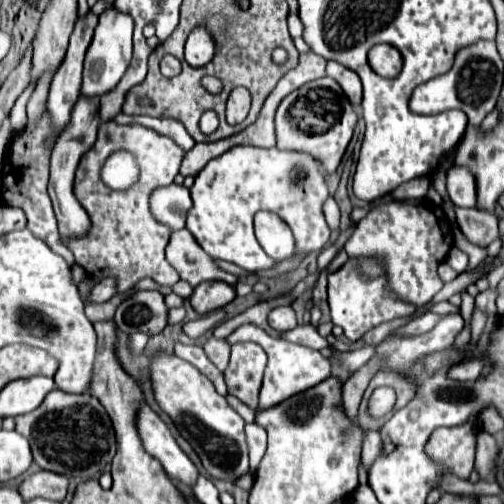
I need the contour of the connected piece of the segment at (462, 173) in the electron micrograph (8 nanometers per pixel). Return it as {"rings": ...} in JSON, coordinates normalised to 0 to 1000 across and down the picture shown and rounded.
{"rings":[[[901,329],[887,341],[887,381],[909,411],[935,413],[944,405],[944,359],[929,333]]]}

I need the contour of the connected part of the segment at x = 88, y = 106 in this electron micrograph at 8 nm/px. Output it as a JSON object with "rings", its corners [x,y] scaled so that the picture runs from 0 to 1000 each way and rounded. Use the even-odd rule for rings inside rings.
{"rings":[[[159,190],[159,198],[143,214],[139,246],[119,266],[119,274],[115,274],[115,282],[103,298],[95,385],[103,393],[103,409],[107,409],[107,425],[111,425],[111,437],[115,437],[115,456],[119,456],[123,476],[167,472],[179,460],[179,433],[147,389],[147,345],[151,345],[151,333],[155,333],[155,321],[159,321],[163,306],[175,302],[190,282],[190,262],[194,262],[194,250],[198,250],[194,202],[198,202],[198,194],[163,194]]]}

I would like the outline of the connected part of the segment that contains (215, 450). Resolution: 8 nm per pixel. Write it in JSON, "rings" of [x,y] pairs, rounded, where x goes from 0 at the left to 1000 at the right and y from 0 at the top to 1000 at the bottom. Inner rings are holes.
{"rings":[[[313,702],[302,714],[302,770],[313,806],[341,829],[357,861],[377,877],[401,913],[409,937],[429,952],[464,956],[492,940],[492,881],[484,861],[484,833],[476,821],[437,786],[425,762],[397,742],[381,722],[353,706]]]}

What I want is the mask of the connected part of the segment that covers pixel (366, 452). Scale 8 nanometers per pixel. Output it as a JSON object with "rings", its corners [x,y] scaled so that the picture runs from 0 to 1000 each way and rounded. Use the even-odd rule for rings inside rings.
{"rings":[[[726,857],[722,877],[718,877],[718,917],[726,933],[734,929],[742,909],[754,901],[754,893],[758,893],[758,877],[754,877],[750,857]]]}

